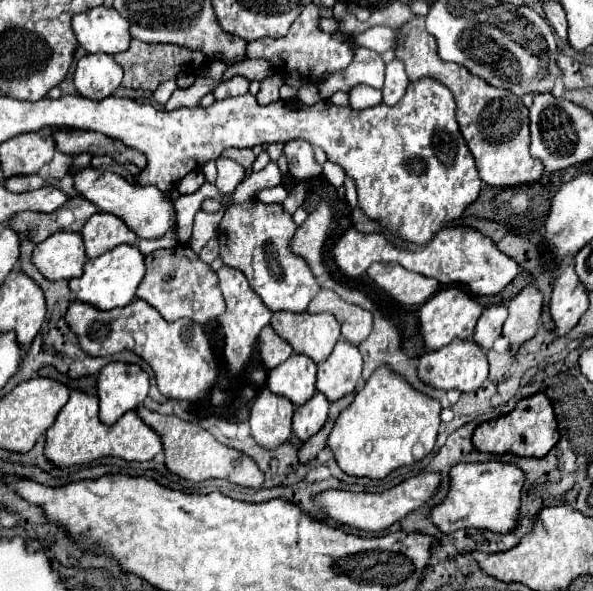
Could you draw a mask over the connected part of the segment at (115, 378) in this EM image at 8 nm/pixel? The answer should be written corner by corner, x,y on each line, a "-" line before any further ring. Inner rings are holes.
109,363
97,377
99,419
113,425
127,411
137,409
149,393
149,375
139,365

